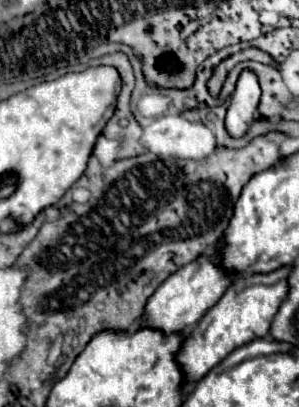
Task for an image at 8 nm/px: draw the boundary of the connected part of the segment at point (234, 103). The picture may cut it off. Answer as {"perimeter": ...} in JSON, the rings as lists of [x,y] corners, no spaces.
{"perimeter":[[[243,69],[237,79],[235,91],[231,95],[231,105],[227,109],[227,119],[225,119],[227,131],[233,137],[243,137],[247,133],[249,125],[257,115],[259,99],[261,99],[261,87],[255,71]]]}

